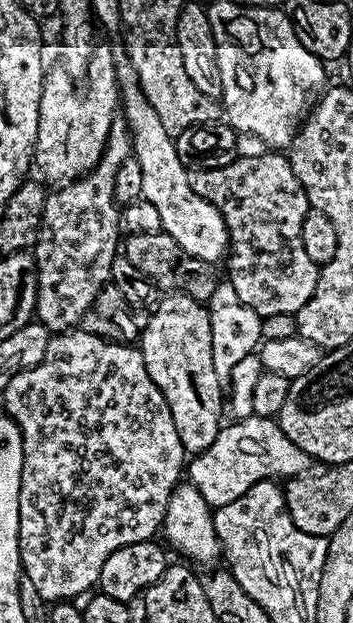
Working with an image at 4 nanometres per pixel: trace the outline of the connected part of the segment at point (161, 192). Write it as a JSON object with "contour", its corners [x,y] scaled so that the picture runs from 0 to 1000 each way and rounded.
{"contour":[[[331,75],[320,80],[320,95],[329,98],[329,120],[337,141],[337,159],[343,164],[343,181],[357,194],[371,218],[371,242],[377,254],[394,258],[394,268],[402,273],[405,313],[428,329],[450,340],[459,372],[479,376],[513,398],[524,400],[535,409],[558,413],[584,421],[612,424],[646,408],[649,398],[649,369],[640,368],[640,358],[629,345],[592,323],[564,316],[541,300],[538,276],[530,268],[507,257],[501,231],[493,218],[479,217],[450,193],[436,170],[405,149],[399,138],[391,136],[388,112],[371,104],[365,91],[351,77]]]}

